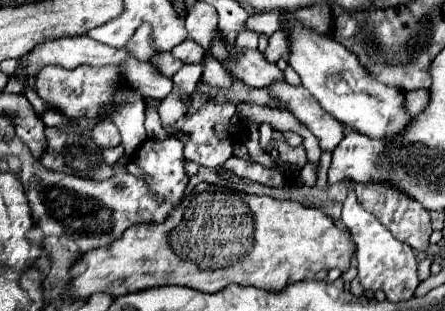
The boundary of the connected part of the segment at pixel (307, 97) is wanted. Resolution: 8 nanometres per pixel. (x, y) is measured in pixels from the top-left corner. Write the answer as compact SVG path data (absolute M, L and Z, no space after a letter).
M273 82L273 86L269 86L267 90L269 96L273 96L273 100L285 106L299 122L303 122L319 138L323 150L333 150L341 142L345 126L331 118L303 86Z

